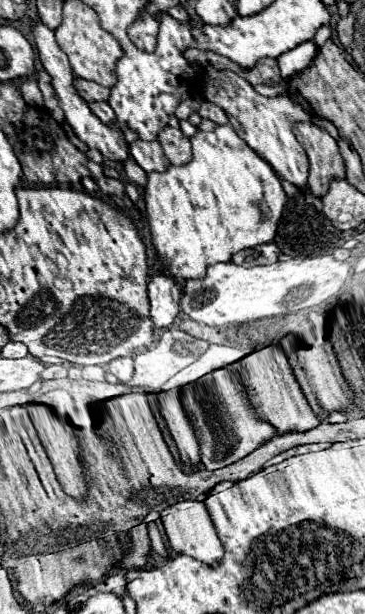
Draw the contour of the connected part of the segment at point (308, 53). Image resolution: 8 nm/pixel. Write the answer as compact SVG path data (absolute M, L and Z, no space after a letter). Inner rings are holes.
M304 41L294 49L277 58L280 75L285 80L294 78L299 72L306 69L316 57L316 43L314 41Z

